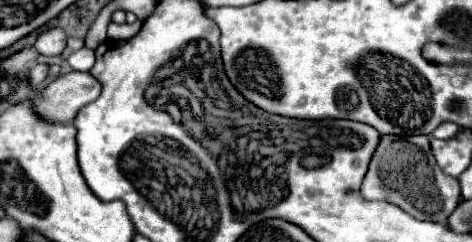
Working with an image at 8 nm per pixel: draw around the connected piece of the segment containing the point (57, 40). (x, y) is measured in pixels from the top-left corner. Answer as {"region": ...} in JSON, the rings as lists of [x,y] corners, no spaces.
{"region":[[[50,27],[36,39],[36,49],[40,55],[60,55],[66,47],[66,33],[62,27]]]}

